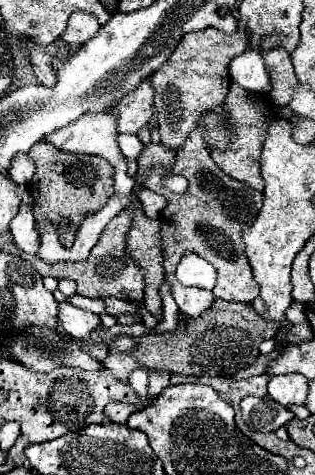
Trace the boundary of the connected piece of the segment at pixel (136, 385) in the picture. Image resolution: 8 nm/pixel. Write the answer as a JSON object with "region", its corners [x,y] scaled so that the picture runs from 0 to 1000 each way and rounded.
{"region":[[[448,775],[422,779],[416,792],[410,792],[410,808],[422,813],[422,821],[435,825],[441,838],[454,838],[454,842],[473,838],[473,821],[467,821],[473,813],[467,813],[467,787],[460,787],[460,779],[448,779]]]}

